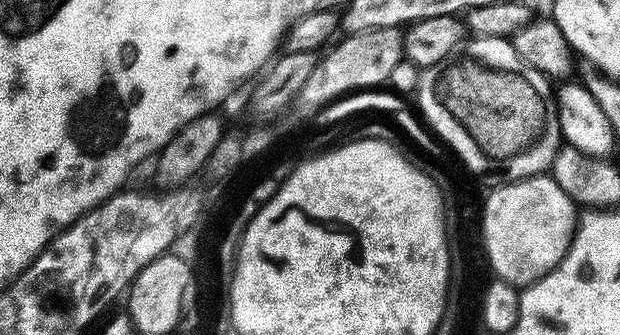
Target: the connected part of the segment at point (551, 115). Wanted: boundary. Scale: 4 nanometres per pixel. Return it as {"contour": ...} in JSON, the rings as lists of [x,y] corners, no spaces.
{"contour":[[[473,36],[472,40],[472,65],[448,65],[444,60],[442,61],[442,69],[436,73],[436,79],[434,79],[434,97],[440,99],[440,105],[442,107],[448,107],[448,113],[454,117],[454,123],[462,125],[472,140],[475,151],[482,151],[488,153],[492,157],[492,163],[484,165],[482,167],[482,175],[494,175],[501,173],[504,176],[505,182],[509,181],[522,181],[526,177],[538,177],[547,174],[552,168],[552,164],[556,159],[556,154],[560,152],[562,148],[562,134],[560,132],[560,110],[558,108],[558,97],[551,89],[549,78],[544,74],[539,73],[536,69],[531,69],[527,63],[518,55],[518,51],[512,46],[511,40],[503,37],[479,37]]]}

